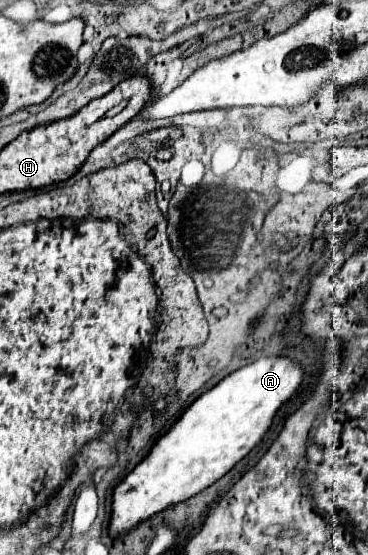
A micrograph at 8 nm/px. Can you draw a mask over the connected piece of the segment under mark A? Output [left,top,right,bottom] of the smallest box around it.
[110,358,302,538]

